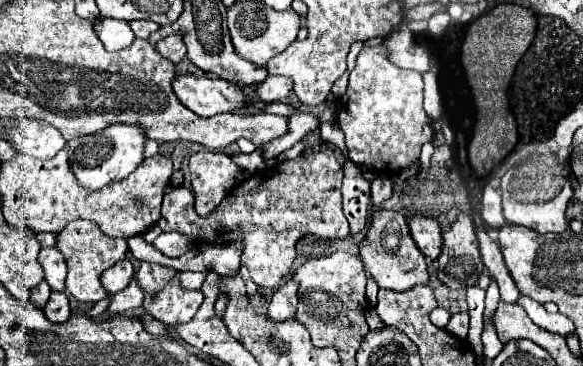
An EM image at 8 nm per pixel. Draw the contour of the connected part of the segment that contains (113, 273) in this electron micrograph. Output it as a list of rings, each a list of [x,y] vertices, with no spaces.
[[[122,260],[122,262],[118,262],[112,268],[102,272],[102,286],[112,296],[112,294],[116,294],[116,292],[120,292],[120,290],[124,290],[128,286],[132,274],[134,274],[132,262]]]

